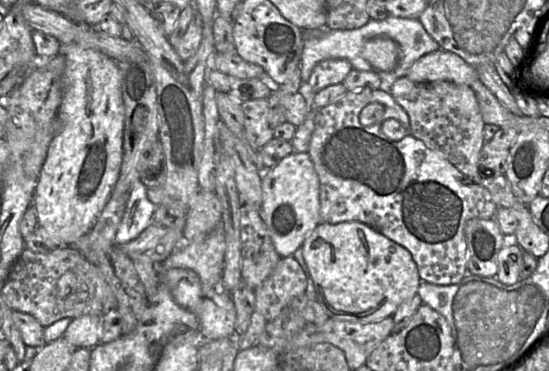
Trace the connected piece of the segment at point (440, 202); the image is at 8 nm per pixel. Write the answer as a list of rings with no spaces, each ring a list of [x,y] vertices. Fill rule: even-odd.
[[[370,88],[347,91],[335,102],[318,109],[314,113],[314,130],[307,154],[319,180],[320,222],[359,221],[373,227],[411,253],[422,281],[452,285],[468,274],[465,225],[471,219],[495,219],[498,207],[486,188],[464,176],[443,153],[428,148],[410,134],[408,114],[389,92]],[[371,103],[382,104],[385,112],[381,120],[397,120],[406,129],[407,136],[393,140],[383,134],[381,123],[361,123],[360,113]]]

